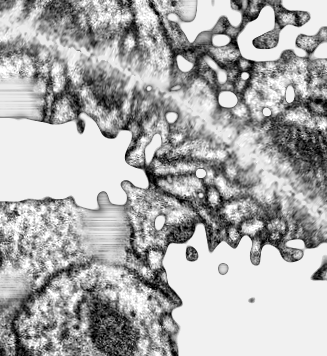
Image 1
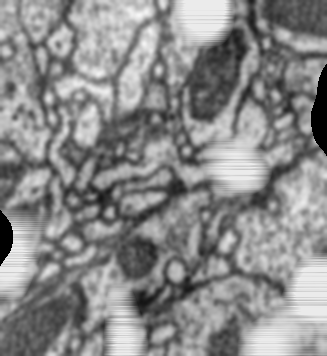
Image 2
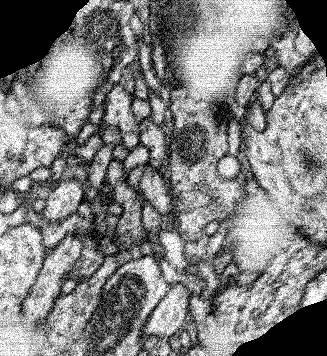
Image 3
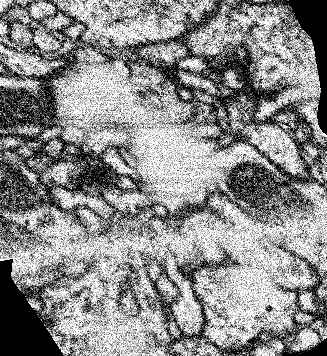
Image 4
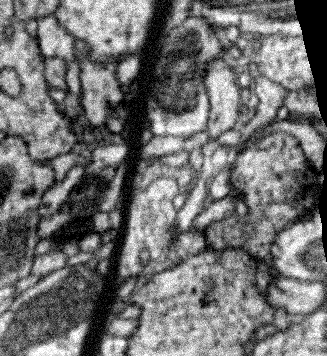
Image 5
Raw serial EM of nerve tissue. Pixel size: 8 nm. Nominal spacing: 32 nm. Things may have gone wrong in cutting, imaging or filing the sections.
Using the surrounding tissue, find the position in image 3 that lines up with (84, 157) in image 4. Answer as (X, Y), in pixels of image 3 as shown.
(137, 124)

